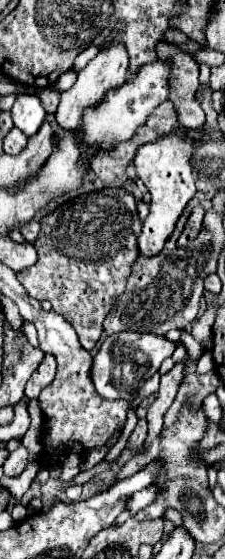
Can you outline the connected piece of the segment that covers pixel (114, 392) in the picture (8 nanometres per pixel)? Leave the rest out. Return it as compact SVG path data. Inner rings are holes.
M123 331L123 333L117 333L117 335L111 335L103 341L99 353L95 355L93 359L93 369L91 369L91 379L95 383L95 389L101 397L107 397L107 399L131 399L135 397L135 391L151 377L159 371L161 363L173 355L175 351L175 341L169 341L167 337L161 337L161 335L155 335L155 333L129 333L129 331ZM135 351L141 351L145 355L149 355L149 367L147 365L139 365L135 361Z

